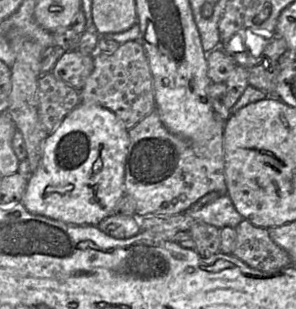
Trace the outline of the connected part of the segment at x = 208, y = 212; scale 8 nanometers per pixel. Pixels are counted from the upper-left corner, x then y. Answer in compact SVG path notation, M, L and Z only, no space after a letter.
M227 194L203 205L197 212L189 212L196 220L213 225L218 229L237 226L243 219Z

